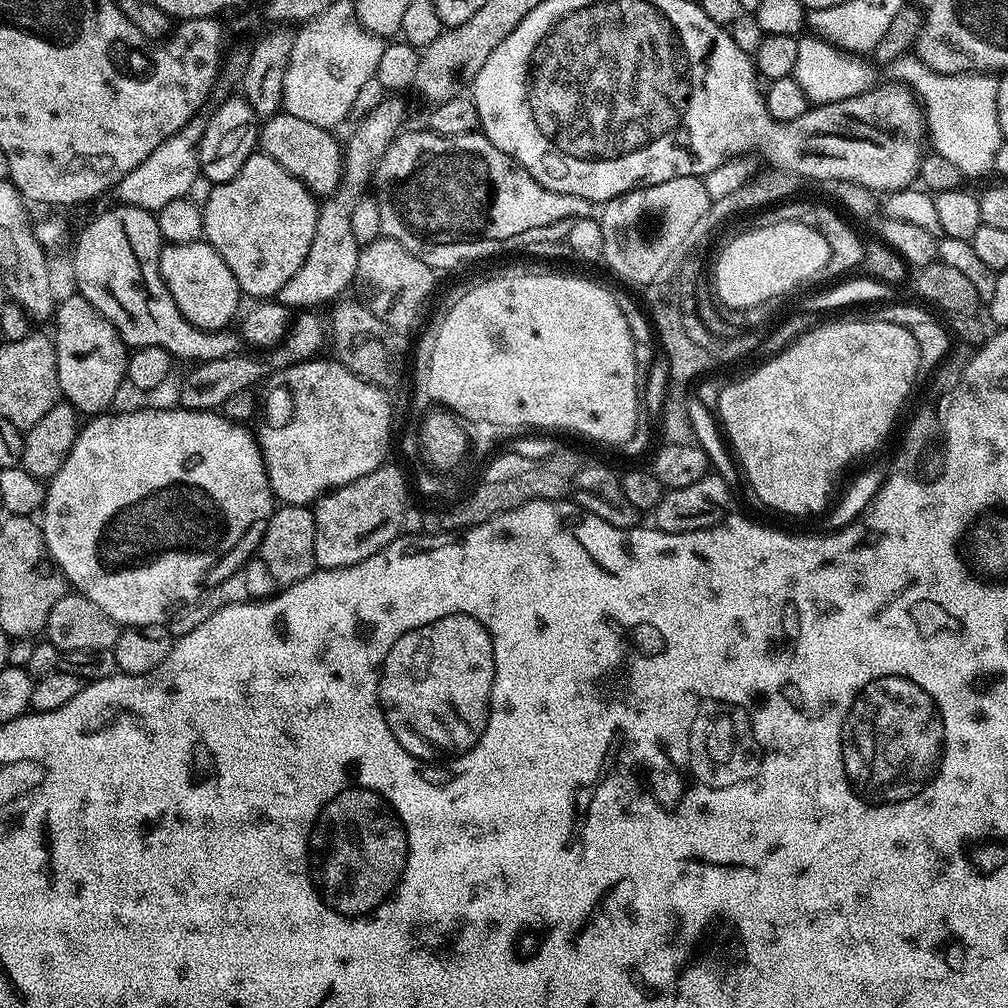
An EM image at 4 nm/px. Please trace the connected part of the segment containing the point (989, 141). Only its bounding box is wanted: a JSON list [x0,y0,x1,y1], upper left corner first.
[899,58,1002,178]

